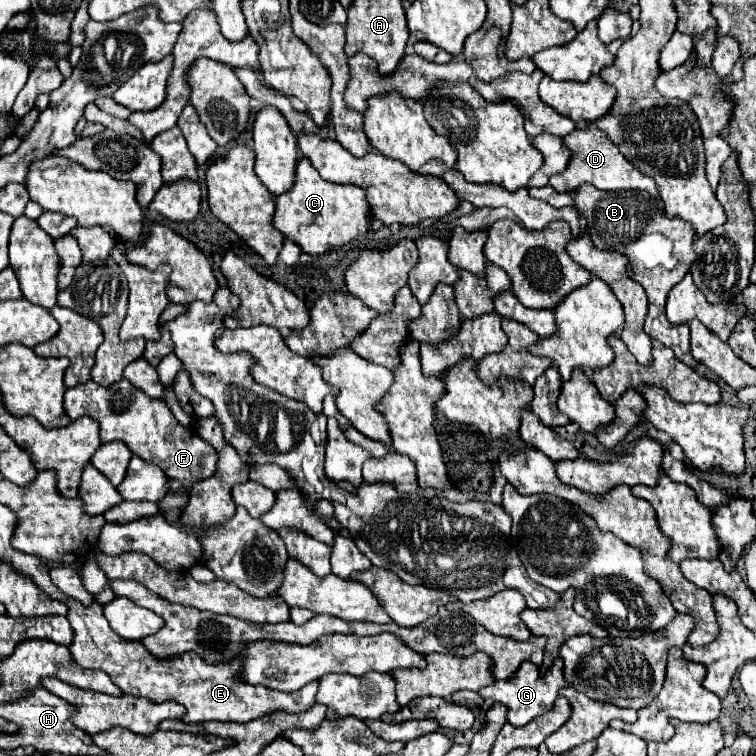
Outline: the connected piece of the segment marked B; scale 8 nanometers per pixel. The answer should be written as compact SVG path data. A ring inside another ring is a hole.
M581 185L575 191L575 209L585 217L587 233L595 247L627 255L627 273L645 289L649 299L645 333L673 349L675 357L685 365L697 367L697 361L689 353L689 327L675 327L665 317L669 291L685 277L695 261L695 251L691 247L695 237L693 225L677 217L665 217L645 191L599 191L593 185Z

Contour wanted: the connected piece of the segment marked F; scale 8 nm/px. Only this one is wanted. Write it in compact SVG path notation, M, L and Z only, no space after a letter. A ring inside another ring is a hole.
M125 377L121 381L115 381L109 387L101 387L95 381L87 381L81 383L77 387L71 387L65 391L65 413L71 419L89 415L95 421L99 421L101 425L101 441L123 441L137 457L159 465L169 481L177 481L181 483L185 489L189 489L193 483L207 479L215 473L217 469L217 451L213 449L213 445L209 445L207 441L203 441L195 429L187 429L181 423L177 423L177 419L173 417L173 413L169 411L169 407L165 405L163 399L151 399L145 393L141 393L141 389L133 387L133 383L129 383Z

